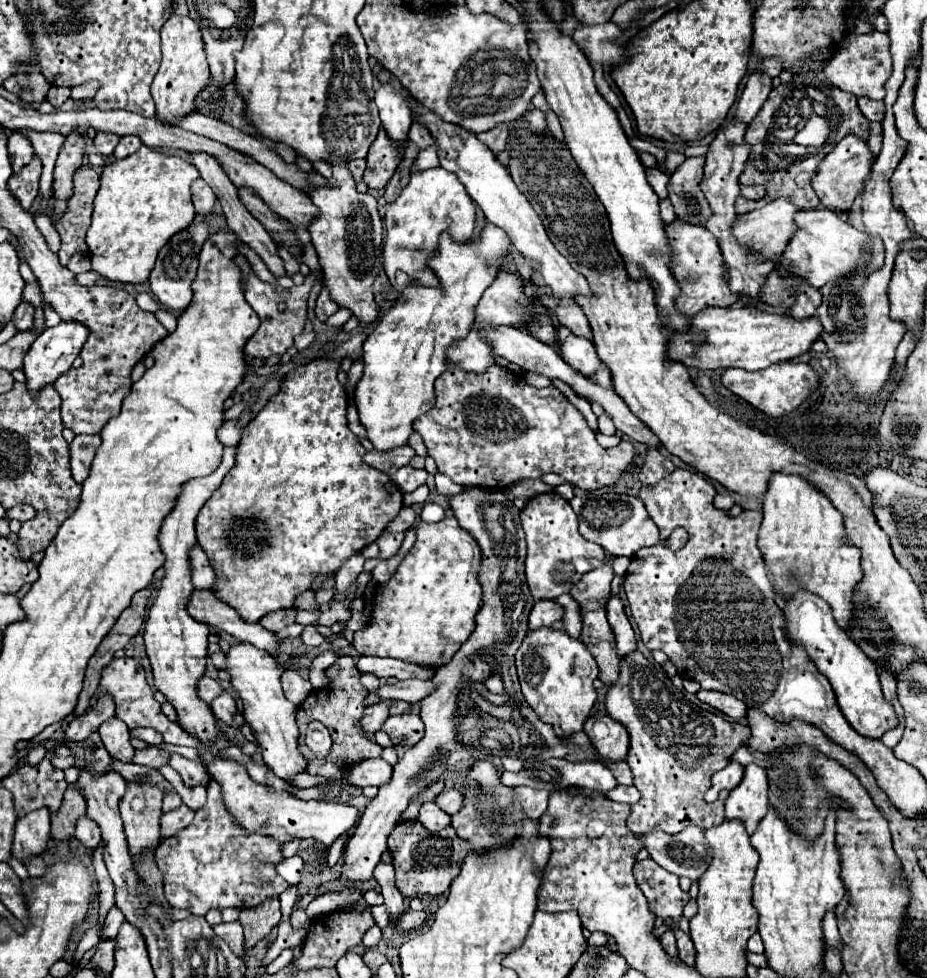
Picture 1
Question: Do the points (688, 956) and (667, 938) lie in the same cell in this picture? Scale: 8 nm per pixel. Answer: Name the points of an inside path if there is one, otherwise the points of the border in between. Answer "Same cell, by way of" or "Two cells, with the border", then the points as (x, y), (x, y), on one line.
Two cells, with the border (673, 928), (676, 937), (678, 959)

